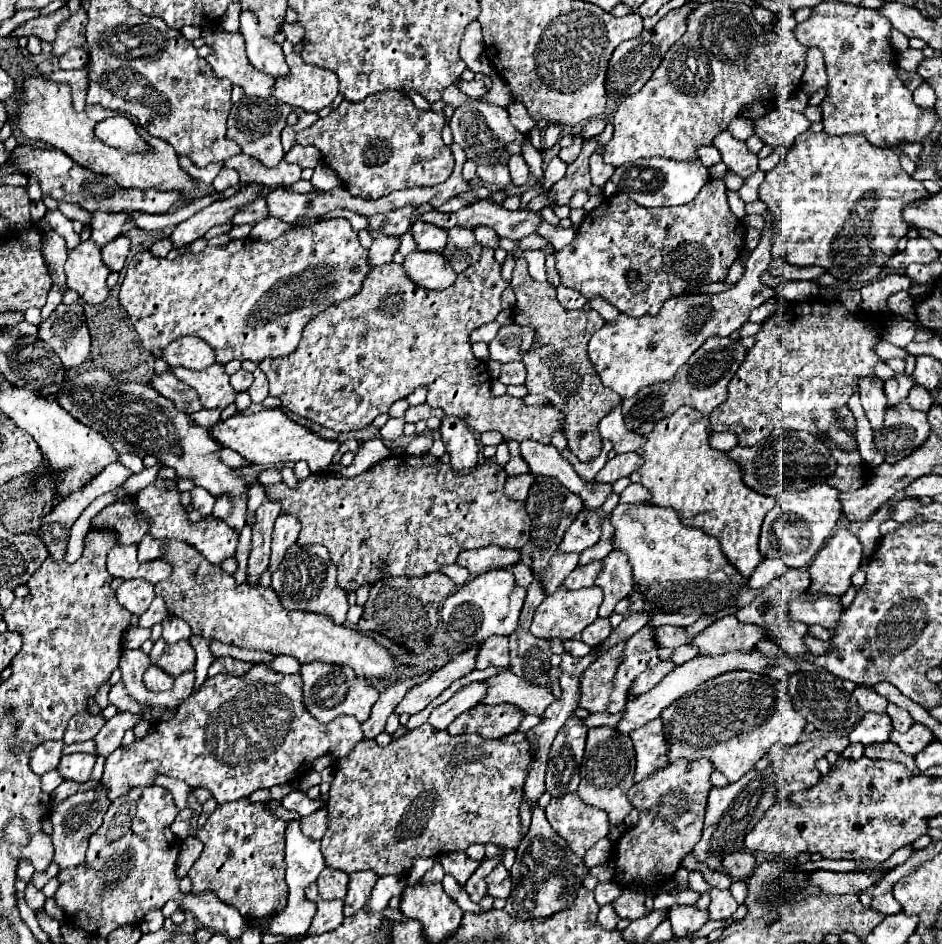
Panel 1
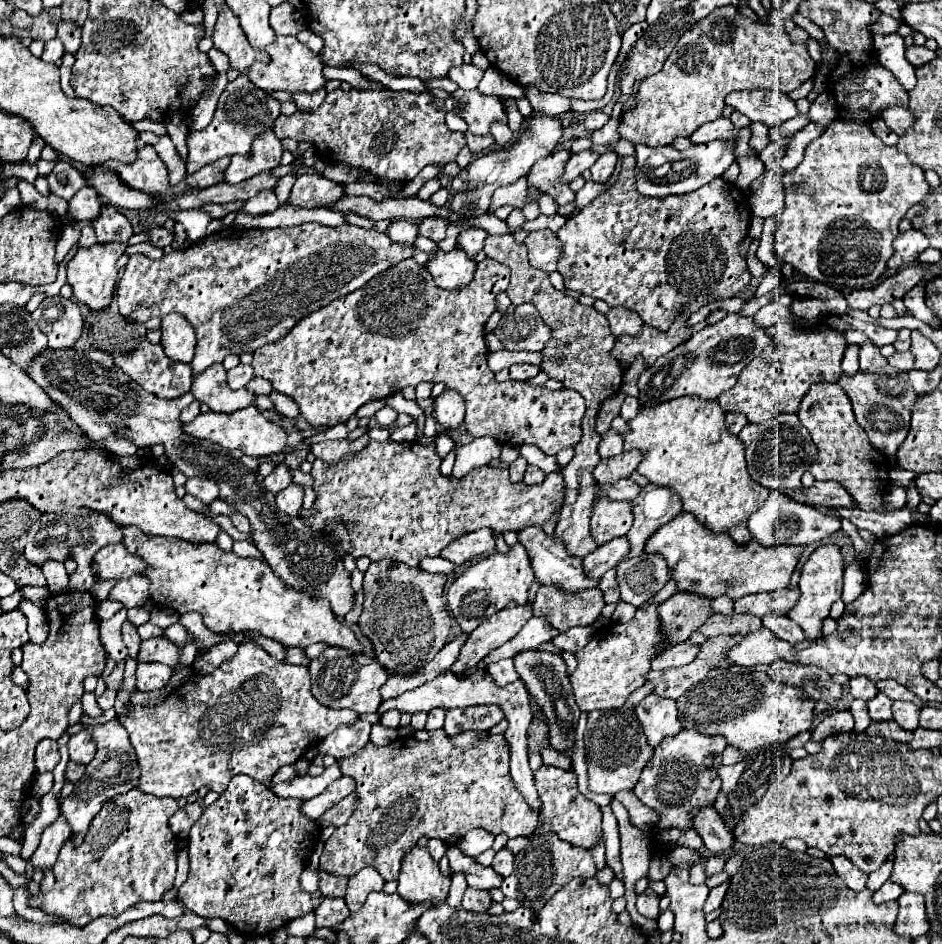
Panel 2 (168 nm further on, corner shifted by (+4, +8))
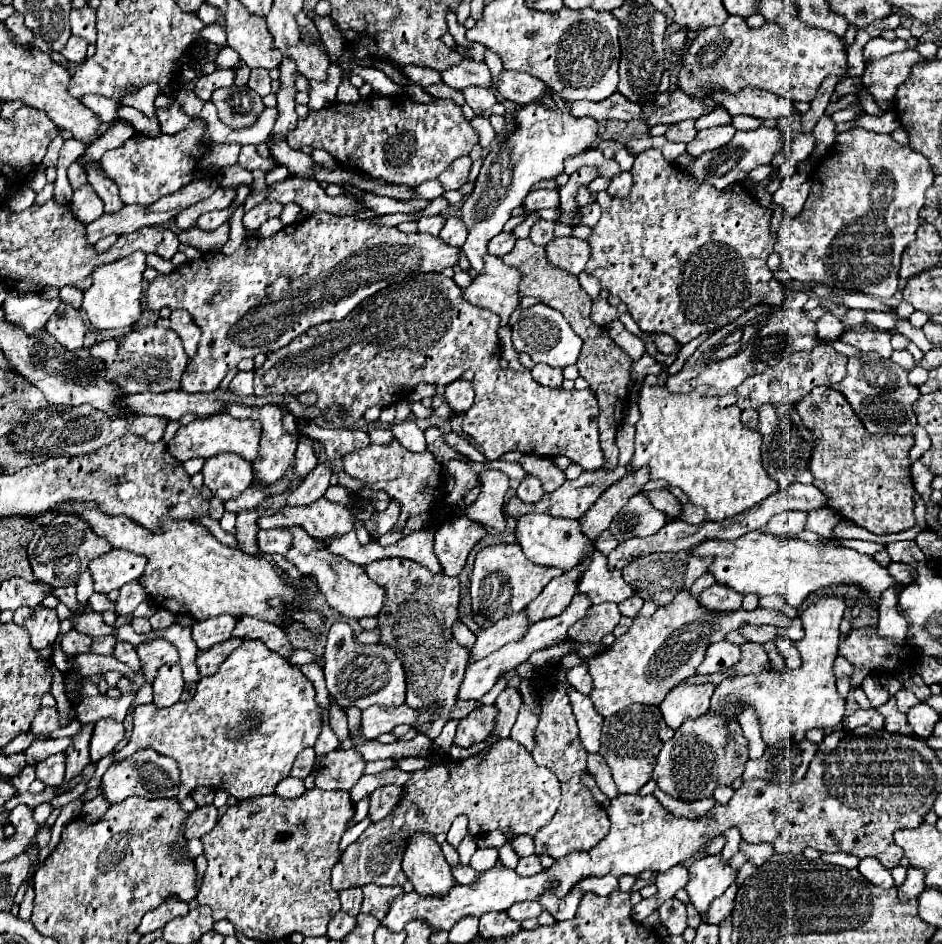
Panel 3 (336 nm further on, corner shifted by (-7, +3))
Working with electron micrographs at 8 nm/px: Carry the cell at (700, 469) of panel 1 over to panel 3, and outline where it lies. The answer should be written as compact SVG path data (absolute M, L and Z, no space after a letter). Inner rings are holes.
M658 376L644 378L640 392L642 398L638 398L640 420L635 424L635 452L632 457L634 470L648 468L650 480L662 478L670 482L670 486L682 488L690 496L690 502L706 508L708 518L716 522L752 508L778 490L776 482L766 474L762 466L762 434L742 426L740 422L742 410L736 404L736 390L730 390L724 396L702 394L698 390L688 394L672 394L666 390L666 386L652 382L658 382Z

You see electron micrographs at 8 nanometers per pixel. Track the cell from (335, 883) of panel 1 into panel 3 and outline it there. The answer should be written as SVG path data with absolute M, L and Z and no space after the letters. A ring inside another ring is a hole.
M350 888L350 890L342 890L340 892L340 902L342 902L342 910L350 916L356 916L360 912L362 906L362 890L360 888Z

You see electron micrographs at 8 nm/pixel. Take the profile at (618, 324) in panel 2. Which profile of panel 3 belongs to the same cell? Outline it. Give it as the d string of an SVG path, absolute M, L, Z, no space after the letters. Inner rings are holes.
M652 334L650 336L652 340L654 340L654 344L658 346L658 352L662 352L662 354L678 354L678 350L680 350L680 344L672 338L672 336L656 336L656 334Z

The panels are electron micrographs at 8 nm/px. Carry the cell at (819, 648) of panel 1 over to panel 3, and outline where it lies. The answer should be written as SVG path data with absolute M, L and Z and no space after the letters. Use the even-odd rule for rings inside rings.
M682 590L676 594L676 598L670 604L660 606L654 616L634 618L632 628L624 636L616 638L614 644L606 648L602 654L594 656L592 660L582 660L576 654L566 654L562 656L560 664L566 668L570 664L582 664L582 662L588 664L590 676L594 680L594 690L590 694L590 700L594 702L598 714L610 716L636 702L660 704L674 686L696 674L698 666L704 660L706 648L710 644L724 640L728 632L738 630L742 624L787 628L789 622L790 620L780 610L768 610L768 608L756 608L752 612L740 608L734 610L732 614L714 612L700 606L696 596Z

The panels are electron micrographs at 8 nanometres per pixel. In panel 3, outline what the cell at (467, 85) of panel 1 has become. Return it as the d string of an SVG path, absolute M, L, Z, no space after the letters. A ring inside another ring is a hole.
M462 60L460 64L440 72L440 78L446 86L450 86L454 90L464 90L466 86L488 88L492 82L488 66L484 62L476 62L476 60Z

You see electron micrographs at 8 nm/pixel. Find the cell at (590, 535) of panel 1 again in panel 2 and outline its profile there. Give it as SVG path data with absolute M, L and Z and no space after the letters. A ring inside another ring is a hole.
M595 499L591 507L591 537L597 545L603 545L615 537L621 537L631 527L631 507L627 501Z

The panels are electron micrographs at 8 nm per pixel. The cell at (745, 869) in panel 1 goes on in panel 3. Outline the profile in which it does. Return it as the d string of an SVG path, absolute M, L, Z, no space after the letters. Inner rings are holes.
M660 788L654 790L654 796L660 800L660 804L668 812L672 812L678 818L700 818L702 814L706 814L716 804L714 798L702 798L702 800L694 800L694 802L678 800L678 798L672 798L672 796L664 794Z

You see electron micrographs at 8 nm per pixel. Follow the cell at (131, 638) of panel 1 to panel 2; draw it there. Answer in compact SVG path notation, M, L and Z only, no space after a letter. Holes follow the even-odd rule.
M143 607L131 609L131 611L127 613L127 619L129 619L129 623L131 623L131 625L139 627L139 625L143 625L143 623L147 623L147 621L149 621L149 611L145 611Z

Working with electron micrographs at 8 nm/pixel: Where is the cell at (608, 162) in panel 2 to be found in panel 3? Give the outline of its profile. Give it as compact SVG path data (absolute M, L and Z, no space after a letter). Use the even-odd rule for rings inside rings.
M622 172L620 176L614 176L610 180L608 194L612 198L628 198L630 196L630 190L632 190L632 174L630 172Z

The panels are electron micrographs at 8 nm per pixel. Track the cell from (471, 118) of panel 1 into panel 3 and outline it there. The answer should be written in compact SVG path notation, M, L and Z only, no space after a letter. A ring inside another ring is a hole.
M470 86L470 88L464 88L462 94L464 94L466 104L474 110L474 114L482 114L484 110L488 110L488 108L492 108L496 104L496 96L494 96L494 92L490 88Z

